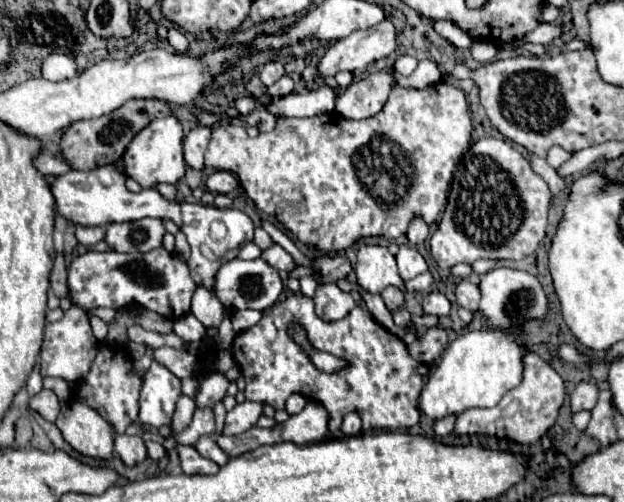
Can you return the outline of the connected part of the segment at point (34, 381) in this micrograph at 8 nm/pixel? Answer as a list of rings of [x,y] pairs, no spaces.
[[[39,365],[33,369],[33,373],[31,373],[31,377],[27,379],[27,395],[29,397],[35,397],[39,391],[43,389],[43,379],[41,379],[41,375],[39,375]]]

